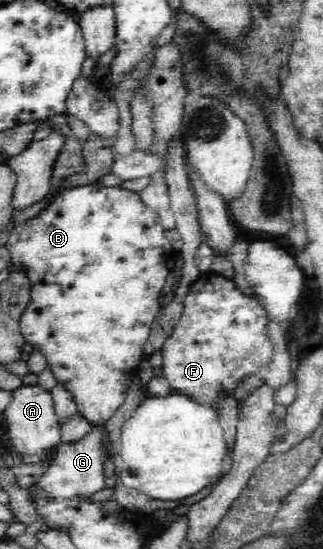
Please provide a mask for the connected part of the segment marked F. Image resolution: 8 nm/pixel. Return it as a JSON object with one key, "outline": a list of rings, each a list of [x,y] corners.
{"outline":[[[211,271],[202,273],[197,282],[189,286],[189,294],[185,296],[185,310],[183,310],[181,322],[175,326],[175,330],[173,330],[173,334],[169,336],[169,340],[163,344],[163,376],[169,381],[170,387],[175,388],[175,391],[181,394],[187,394],[187,396],[192,397],[193,400],[201,404],[213,406],[227,395],[233,395],[232,392],[237,386],[237,382],[243,380],[245,376],[249,376],[250,374],[255,375],[259,373],[265,365],[271,364],[272,358],[276,356],[276,344],[269,341],[269,337],[267,337],[267,315],[269,314],[263,305],[263,302],[261,302],[258,297],[243,295],[232,279]]]}

